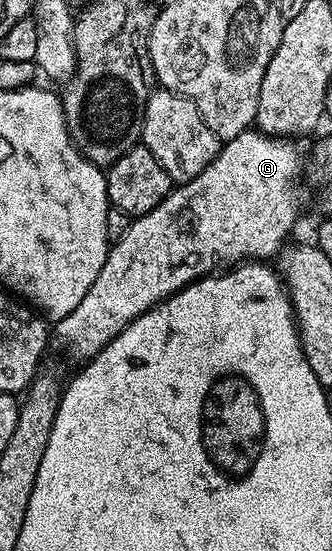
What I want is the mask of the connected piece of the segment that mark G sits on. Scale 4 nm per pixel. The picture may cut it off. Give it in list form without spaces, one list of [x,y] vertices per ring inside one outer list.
[[[247,131],[236,135],[232,140],[225,142],[219,148],[216,159],[212,159],[212,163],[208,163],[208,167],[204,167],[204,171],[200,171],[200,175],[196,175],[190,181],[183,181],[175,184],[169,190],[170,194],[163,196],[157,203],[151,204],[147,213],[142,213],[139,217],[135,216],[130,222],[128,231],[124,231],[124,235],[120,235],[118,241],[113,242],[107,251],[107,258],[104,259],[104,265],[100,269],[100,273],[96,275],[95,282],[88,289],[80,303],[76,304],[76,309],[68,316],[60,318],[53,326],[52,337],[62,344],[62,349],[66,353],[71,353],[78,360],[78,363],[85,362],[87,359],[94,357],[108,343],[112,343],[112,339],[116,339],[116,335],[120,335],[120,331],[124,331],[124,327],[131,325],[136,318],[144,315],[152,307],[156,307],[164,299],[173,297],[175,293],[182,290],[185,285],[191,285],[193,281],[199,281],[201,277],[213,274],[216,267],[233,267],[239,263],[245,262],[247,259],[270,259],[275,256],[287,244],[290,232],[294,229],[294,224],[298,221],[298,180],[302,177],[302,153],[297,149],[293,140],[285,137],[270,137],[267,133],[261,131]]]

